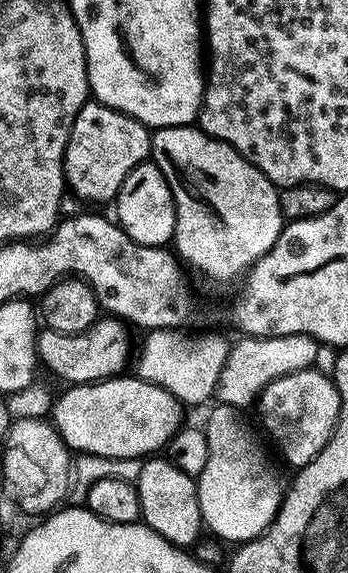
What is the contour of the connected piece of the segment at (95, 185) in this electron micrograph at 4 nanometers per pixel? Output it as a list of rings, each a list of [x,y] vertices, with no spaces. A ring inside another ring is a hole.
[[[89,102],[78,114],[74,122],[74,130],[70,134],[70,146],[66,150],[64,178],[67,187],[80,200],[89,200],[92,204],[111,205],[120,195],[126,178],[138,166],[149,163],[152,158],[152,132],[142,122],[122,114],[118,110],[106,107],[99,102]]]

